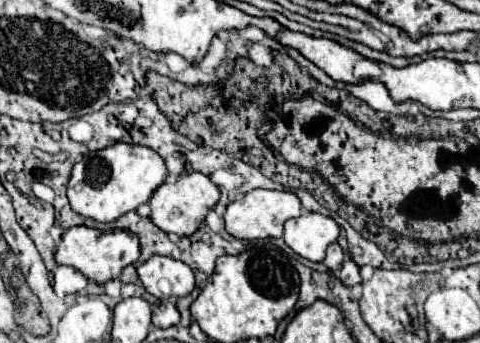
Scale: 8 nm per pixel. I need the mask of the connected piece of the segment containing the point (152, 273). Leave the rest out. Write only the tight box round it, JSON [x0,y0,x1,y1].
[138,257,194,299]

